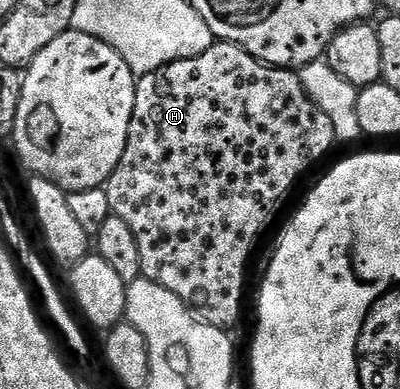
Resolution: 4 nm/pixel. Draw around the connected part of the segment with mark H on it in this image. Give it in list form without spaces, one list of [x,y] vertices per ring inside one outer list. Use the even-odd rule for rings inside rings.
[[[216,42],[209,46],[209,50],[205,50],[205,54],[197,54],[193,58],[166,64],[138,77],[135,82],[135,105],[129,126],[129,138],[125,142],[125,154],[121,154],[121,162],[117,162],[105,187],[109,194],[111,215],[125,218],[125,222],[129,222],[129,230],[133,230],[137,238],[137,250],[141,250],[142,279],[157,282],[165,286],[165,290],[177,294],[181,302],[185,302],[192,312],[198,314],[208,324],[231,330],[243,312],[247,267],[251,264],[251,255],[254,254],[259,239],[266,234],[267,227],[274,222],[275,215],[282,210],[287,195],[295,188],[295,183],[331,147],[336,147],[336,144],[333,122],[329,119],[329,114],[325,114],[325,110],[321,110],[321,106],[317,106],[313,98],[309,98],[298,71],[290,68],[275,68],[272,64],[253,58],[253,54],[249,54],[239,44]]]

